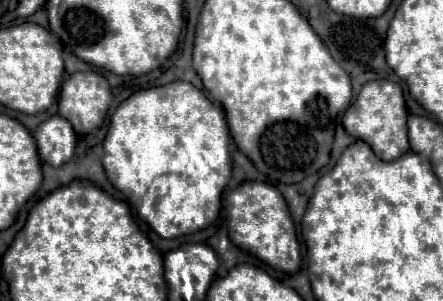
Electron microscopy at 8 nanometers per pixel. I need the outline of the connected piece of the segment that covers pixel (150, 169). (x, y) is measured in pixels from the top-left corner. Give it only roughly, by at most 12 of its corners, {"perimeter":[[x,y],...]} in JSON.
{"perimeter":[[185,81],[111,115],[103,167],[157,235],[217,219],[225,113]]}

